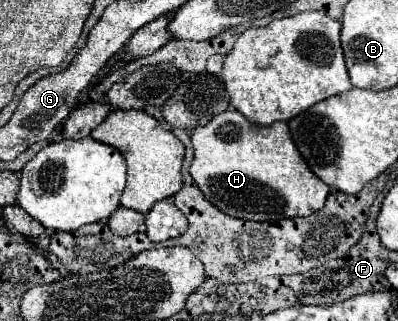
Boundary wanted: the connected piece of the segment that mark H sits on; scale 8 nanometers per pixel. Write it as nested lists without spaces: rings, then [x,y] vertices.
[[[224,111],[212,117],[206,125],[198,125],[190,131],[194,159],[190,165],[190,175],[194,183],[200,187],[204,197],[218,207],[222,213],[238,219],[248,221],[280,221],[286,217],[302,217],[312,215],[322,209],[330,189],[324,181],[320,181],[310,167],[300,157],[298,149],[294,147],[288,125],[286,123],[272,123],[268,127],[260,127],[250,123],[238,111]]]

